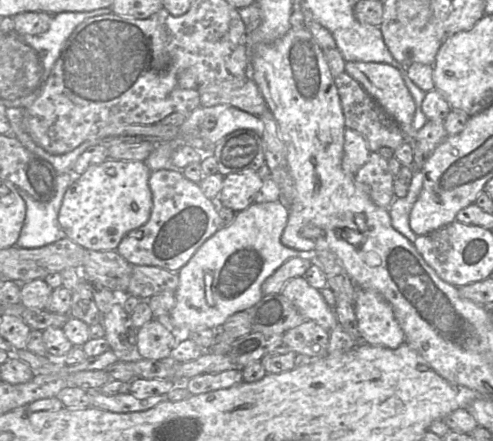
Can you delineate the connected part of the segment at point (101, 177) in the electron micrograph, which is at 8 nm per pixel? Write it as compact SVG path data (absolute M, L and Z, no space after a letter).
M107 159L76 176L65 192L58 214L66 237L87 250L115 251L123 237L150 218L153 206L149 187L151 172L143 161Z

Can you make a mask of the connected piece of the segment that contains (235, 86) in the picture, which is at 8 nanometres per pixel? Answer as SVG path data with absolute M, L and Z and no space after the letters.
M251 77L227 80L208 86L201 95L200 105L203 107L229 105L258 117L268 110L264 98Z

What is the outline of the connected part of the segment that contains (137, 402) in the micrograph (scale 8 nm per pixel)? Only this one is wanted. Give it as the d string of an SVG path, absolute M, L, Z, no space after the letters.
M96 389L85 390L89 392L91 406L115 413L146 411L167 399L166 395L139 399L130 392L118 395L104 395Z

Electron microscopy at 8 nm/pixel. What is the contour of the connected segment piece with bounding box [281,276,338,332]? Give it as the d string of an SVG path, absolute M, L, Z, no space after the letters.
M304 276L287 281L281 294L298 309L305 320L315 321L328 332L338 325L334 309L326 303L320 290L312 287Z

